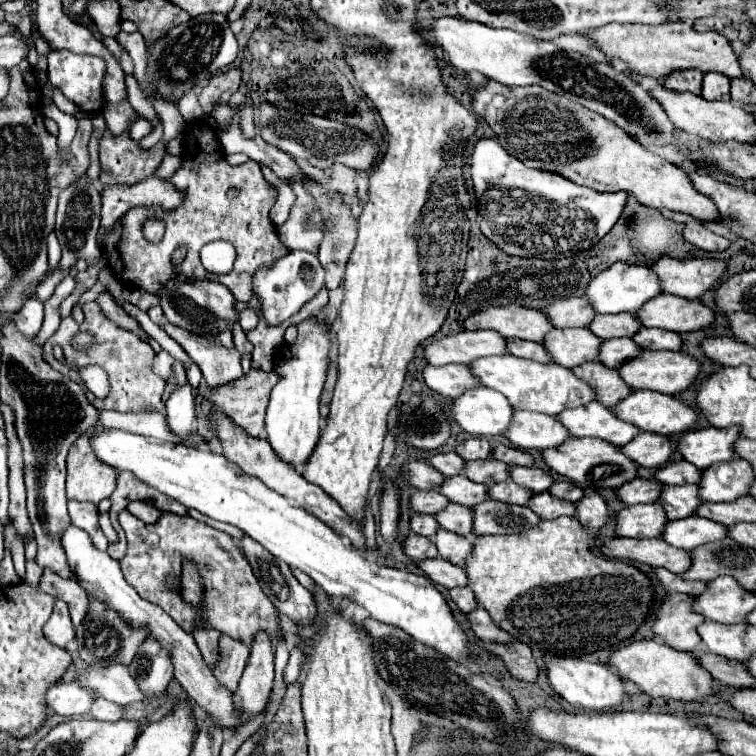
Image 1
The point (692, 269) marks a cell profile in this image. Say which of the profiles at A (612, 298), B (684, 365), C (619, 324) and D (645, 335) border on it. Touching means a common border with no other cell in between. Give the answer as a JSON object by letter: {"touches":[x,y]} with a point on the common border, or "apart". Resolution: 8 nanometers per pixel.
{"A":{"touches":[658,277]},"B":"apart","C":"apart","D":"apart"}

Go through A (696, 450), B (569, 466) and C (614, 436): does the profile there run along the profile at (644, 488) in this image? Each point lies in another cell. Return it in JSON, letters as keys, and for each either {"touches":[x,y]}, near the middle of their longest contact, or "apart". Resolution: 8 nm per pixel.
{"A":"apart","B":{"touches":[626,482]},"C":"apart"}

